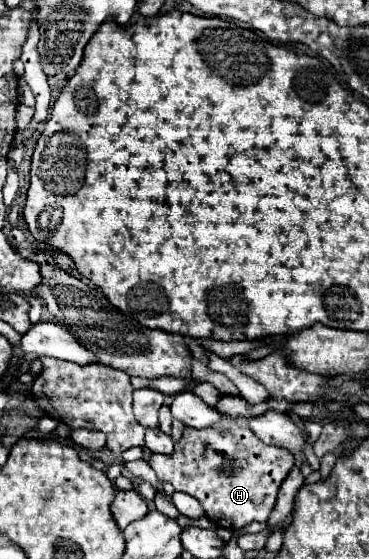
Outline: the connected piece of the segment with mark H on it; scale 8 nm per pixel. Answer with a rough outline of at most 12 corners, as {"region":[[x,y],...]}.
{"region":[[244,420],[186,426],[160,482],[232,532],[268,520],[294,468]]}

